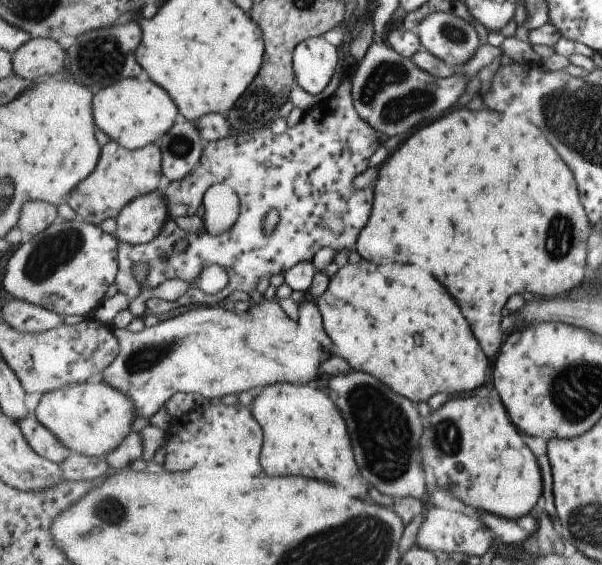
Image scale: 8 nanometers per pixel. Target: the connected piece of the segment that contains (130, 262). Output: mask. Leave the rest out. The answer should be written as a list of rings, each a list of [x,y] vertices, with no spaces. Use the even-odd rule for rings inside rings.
[[[343,72],[341,81],[333,95],[323,102],[313,106],[308,112],[303,114],[303,119],[294,127],[289,127],[287,132],[276,135],[271,126],[257,129],[253,132],[233,132],[231,136],[216,142],[205,143],[203,157],[196,171],[189,177],[181,181],[165,182],[161,192],[165,194],[167,200],[167,220],[161,230],[161,234],[149,243],[142,243],[131,246],[131,244],[120,243],[119,261],[120,269],[116,277],[118,290],[132,301],[141,294],[141,284],[135,276],[135,264],[147,264],[149,274],[145,280],[145,286],[153,289],[163,284],[165,280],[177,278],[187,282],[189,288],[184,295],[177,298],[174,302],[159,298],[149,298],[146,300],[146,313],[152,313],[160,318],[167,316],[177,308],[192,308],[204,304],[208,306],[223,305],[231,292],[241,290],[249,293],[263,276],[273,276],[273,274],[285,274],[296,264],[303,261],[313,261],[315,255],[325,247],[334,248],[336,251],[341,249],[355,250],[357,236],[361,234],[364,226],[369,222],[371,208],[373,208],[373,186],[361,190],[353,188],[353,178],[363,174],[369,166],[371,156],[379,148],[381,143],[378,141],[380,131],[376,131],[367,121],[359,116],[352,97],[353,72]],[[228,185],[238,192],[242,204],[240,217],[237,224],[229,230],[227,234],[209,234],[207,228],[201,232],[181,229],[179,218],[181,216],[195,216],[201,210],[207,192],[213,186]],[[277,209],[281,215],[281,222],[275,234],[268,237],[264,231],[264,221],[266,212]],[[179,240],[187,240],[188,248],[185,252],[177,252],[175,246]],[[217,264],[221,266],[230,281],[228,285],[215,295],[203,292],[197,286],[199,274],[207,268]]]

